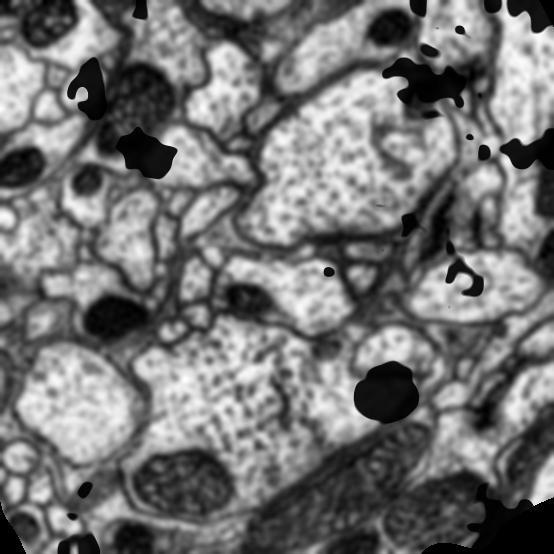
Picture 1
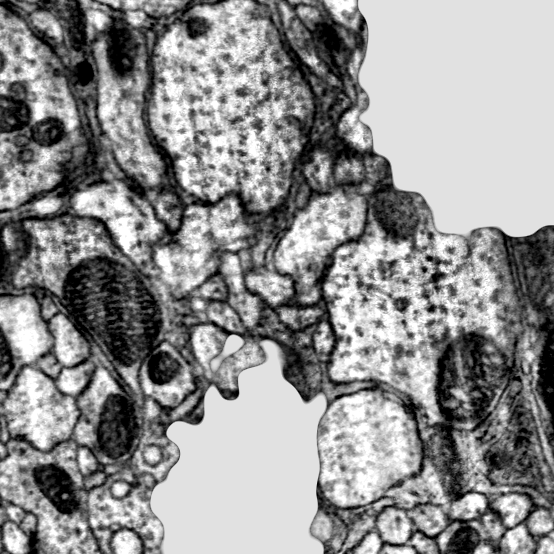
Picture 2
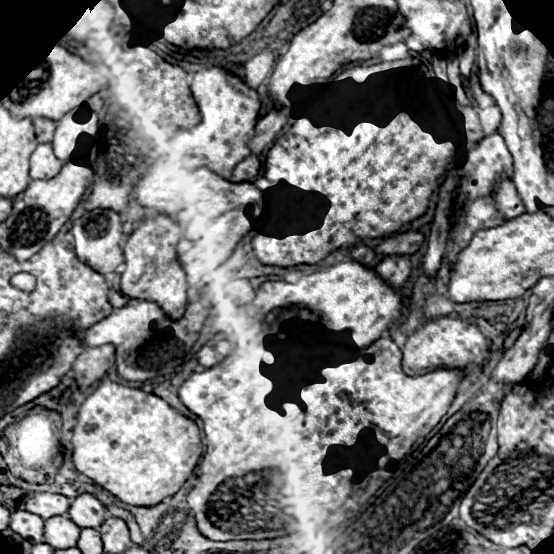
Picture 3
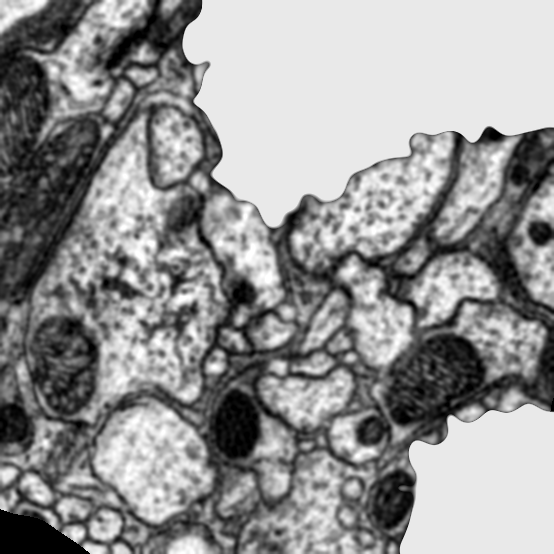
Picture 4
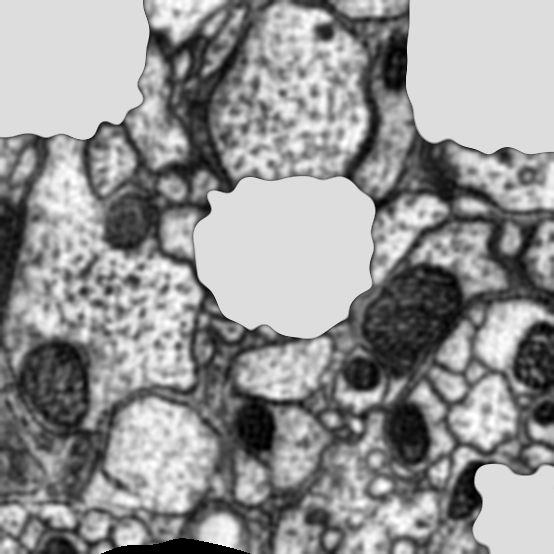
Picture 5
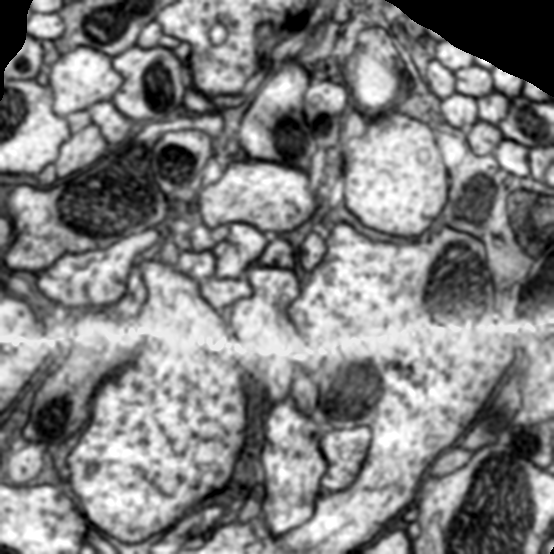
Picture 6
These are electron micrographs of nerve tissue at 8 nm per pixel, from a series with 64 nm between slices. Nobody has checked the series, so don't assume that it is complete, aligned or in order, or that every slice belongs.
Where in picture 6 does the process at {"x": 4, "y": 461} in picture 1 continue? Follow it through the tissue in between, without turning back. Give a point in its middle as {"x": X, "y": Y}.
{"x": 459, "y": 108}

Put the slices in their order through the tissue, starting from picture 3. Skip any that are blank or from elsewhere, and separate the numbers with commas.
3, 1, 4, 2, 5, 6

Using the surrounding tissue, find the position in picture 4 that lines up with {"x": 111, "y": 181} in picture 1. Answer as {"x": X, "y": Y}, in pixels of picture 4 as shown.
{"x": 371, "y": 406}

